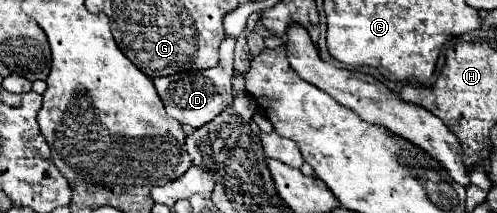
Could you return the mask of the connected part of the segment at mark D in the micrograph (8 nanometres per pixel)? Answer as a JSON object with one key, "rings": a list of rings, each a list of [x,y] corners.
{"rings":[[[225,38],[219,48],[219,66],[201,70],[201,72],[183,72],[181,78],[175,76],[161,76],[155,78],[153,84],[157,88],[157,94],[165,106],[165,112],[179,120],[181,124],[189,124],[193,128],[203,126],[205,122],[213,120],[219,112],[223,112],[227,106],[233,104],[233,90],[231,90],[231,78],[233,76],[235,40]]]}

